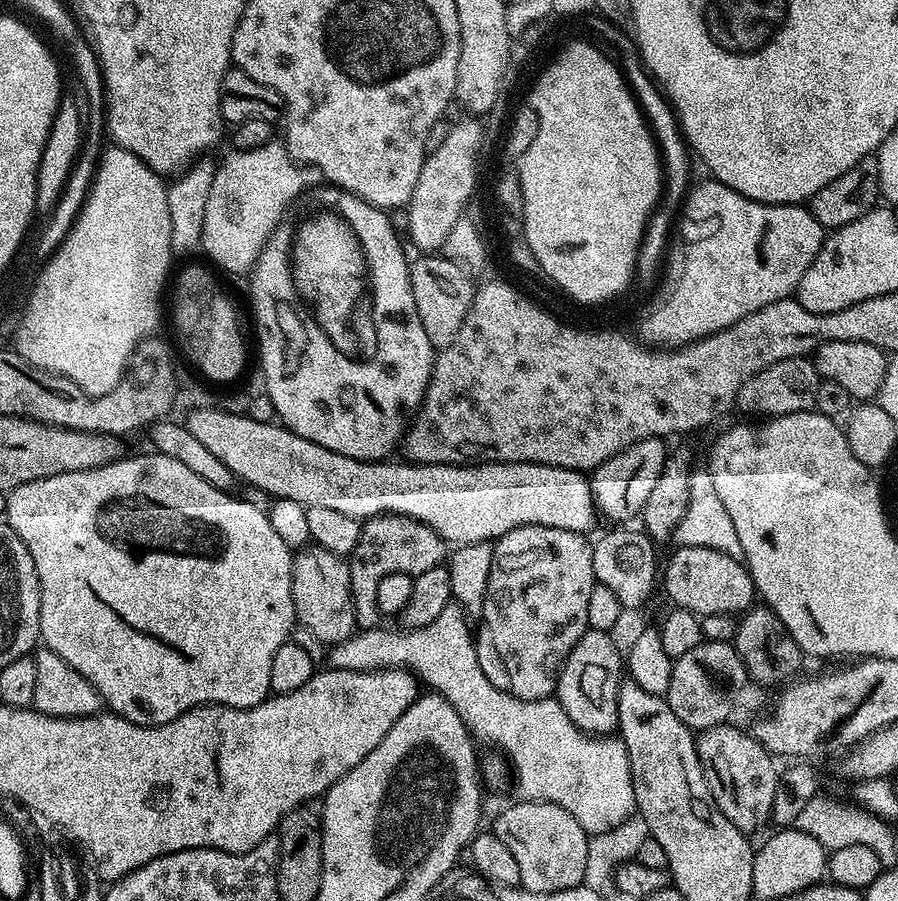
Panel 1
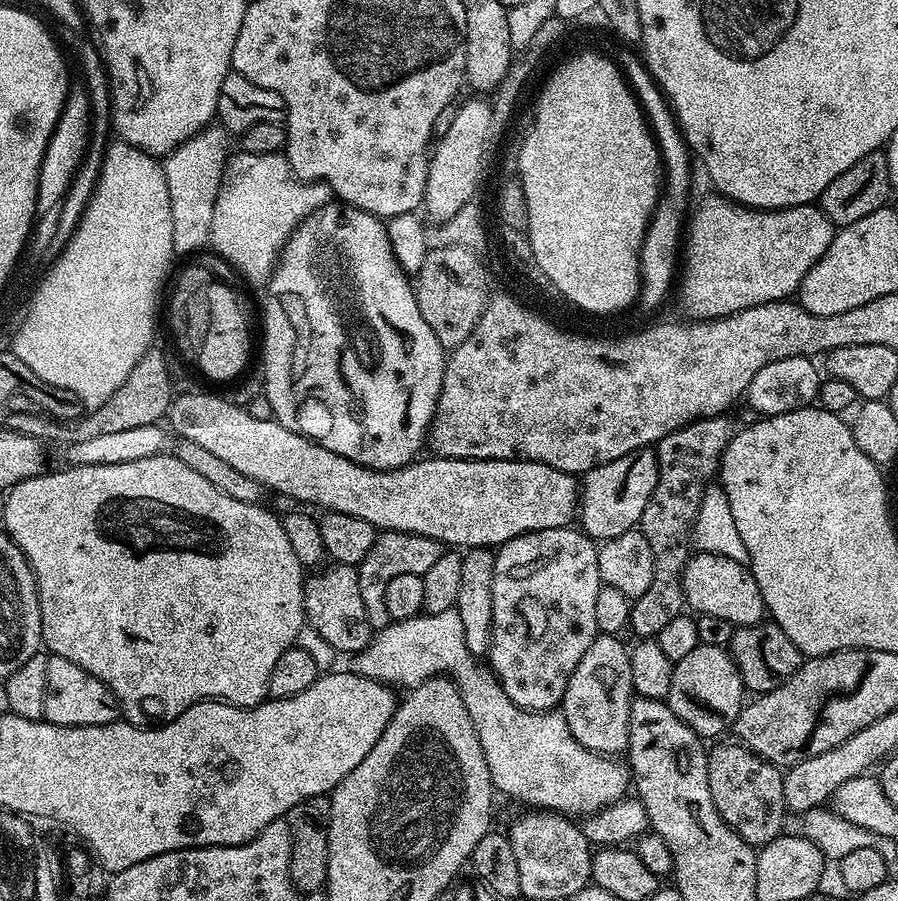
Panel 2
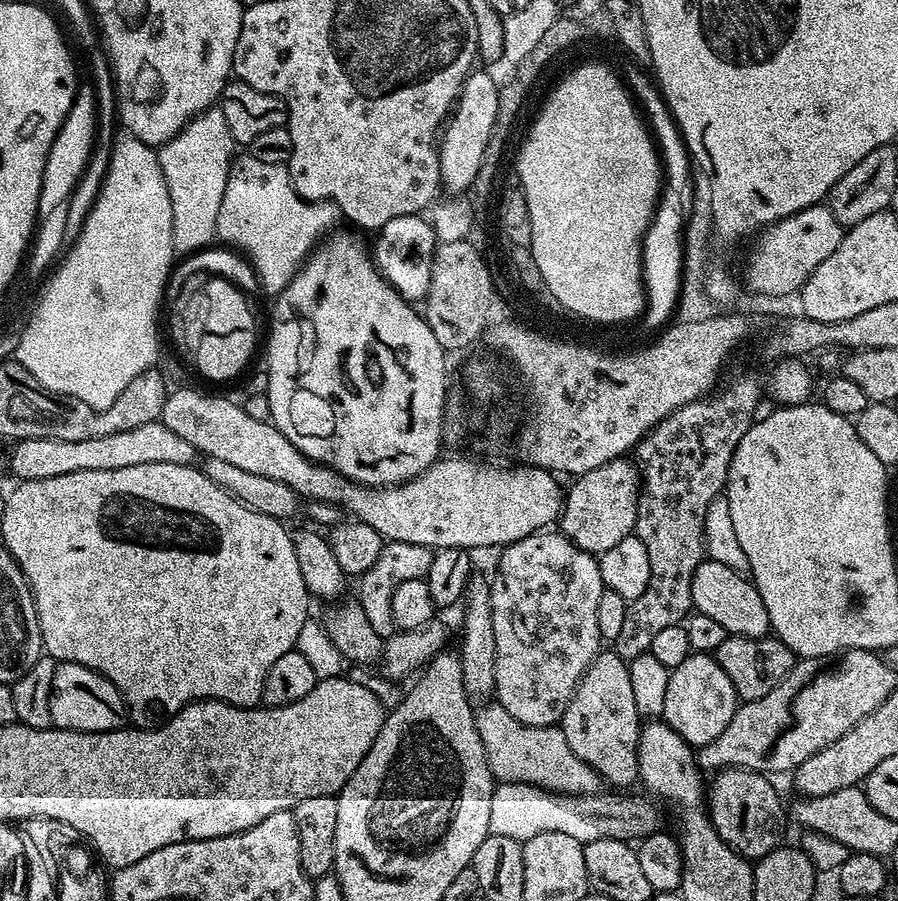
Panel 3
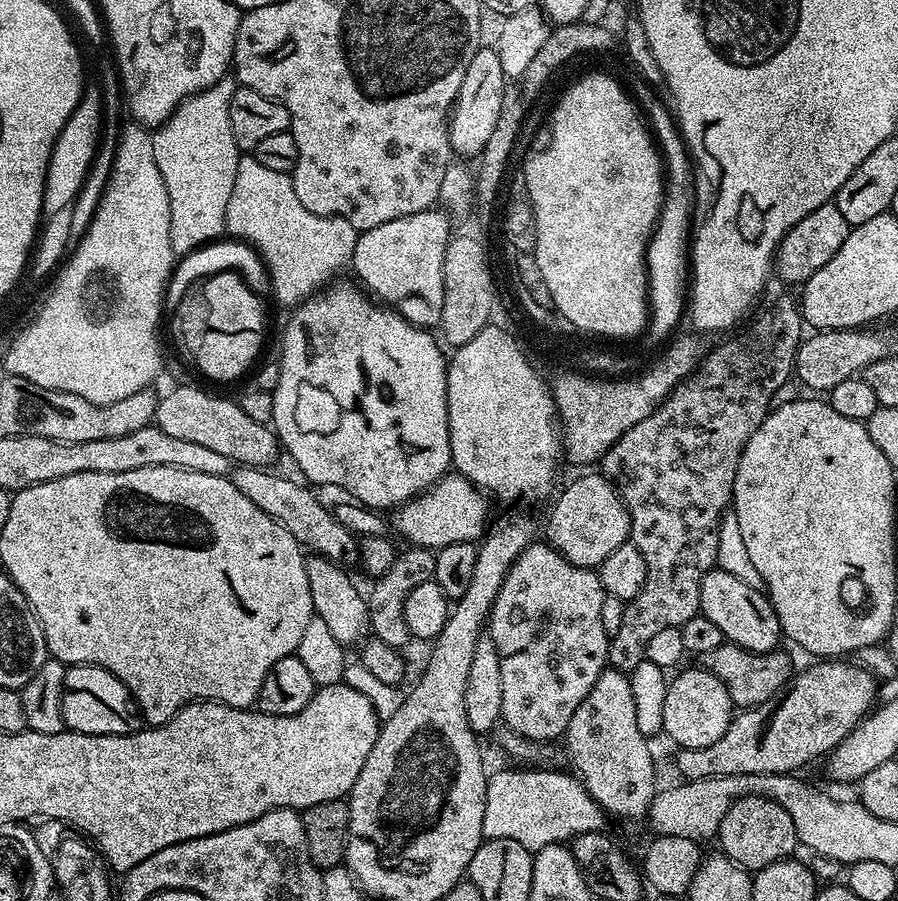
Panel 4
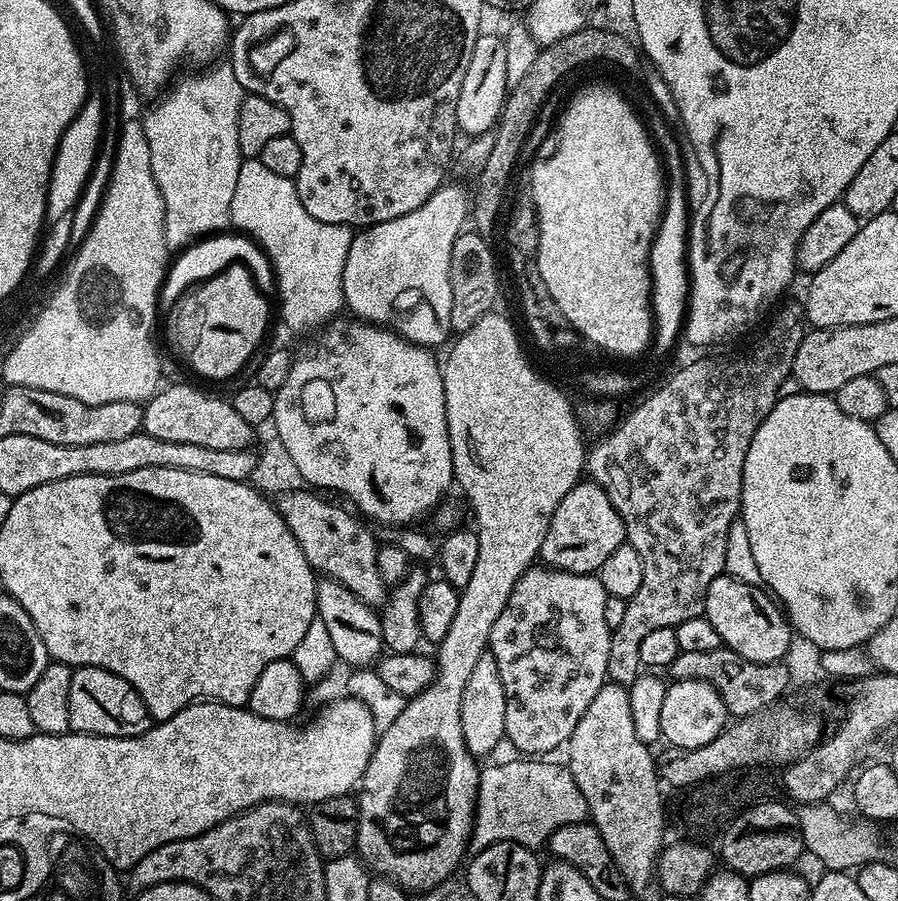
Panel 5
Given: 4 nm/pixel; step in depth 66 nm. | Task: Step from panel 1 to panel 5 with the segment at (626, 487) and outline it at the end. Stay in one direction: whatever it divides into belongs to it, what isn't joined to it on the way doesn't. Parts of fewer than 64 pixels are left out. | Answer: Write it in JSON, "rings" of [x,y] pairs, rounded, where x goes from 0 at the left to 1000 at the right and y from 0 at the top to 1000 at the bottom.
{"rings":[[[658,535],[640,537],[621,557],[621,566],[612,575],[612,584],[608,588],[608,597],[604,597],[600,620],[609,629],[620,630],[624,635],[639,637],[667,636],[670,624],[683,610],[696,603],[695,585],[688,566],[675,553],[670,539]]]}

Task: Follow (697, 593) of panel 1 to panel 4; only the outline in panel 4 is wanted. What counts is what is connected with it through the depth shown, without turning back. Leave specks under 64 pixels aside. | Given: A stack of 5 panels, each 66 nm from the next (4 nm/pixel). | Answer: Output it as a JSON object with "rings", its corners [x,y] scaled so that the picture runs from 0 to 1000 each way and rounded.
{"rings":[[[793,630],[786,642],[782,642],[780,679],[804,699],[810,714],[821,715],[836,724],[859,724],[871,710],[866,681],[860,676],[854,660],[846,653],[831,650],[826,642],[817,642],[817,637],[808,637],[803,630]]]}

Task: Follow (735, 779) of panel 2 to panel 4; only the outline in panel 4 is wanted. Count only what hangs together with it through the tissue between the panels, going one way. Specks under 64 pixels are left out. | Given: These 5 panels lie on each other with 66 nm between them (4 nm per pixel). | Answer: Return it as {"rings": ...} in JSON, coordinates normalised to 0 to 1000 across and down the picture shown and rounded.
{"rings":[[[827,883],[826,887],[816,890],[802,913],[801,932],[801,945],[837,970],[862,957],[879,953],[885,947],[882,945],[889,941],[884,912],[880,912],[880,903],[875,903],[875,899],[866,895],[866,890],[852,883]]]}

